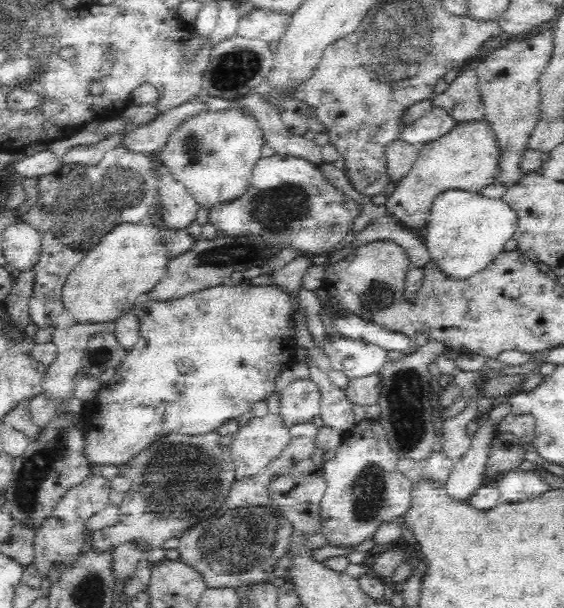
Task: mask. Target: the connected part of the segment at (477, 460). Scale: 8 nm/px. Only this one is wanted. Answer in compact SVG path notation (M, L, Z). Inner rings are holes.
M484 417L484 424L473 437L471 450L454 463L448 480L443 486L444 494L452 502L466 502L482 486L489 458L488 443L497 432L498 427L494 424L490 427Z

